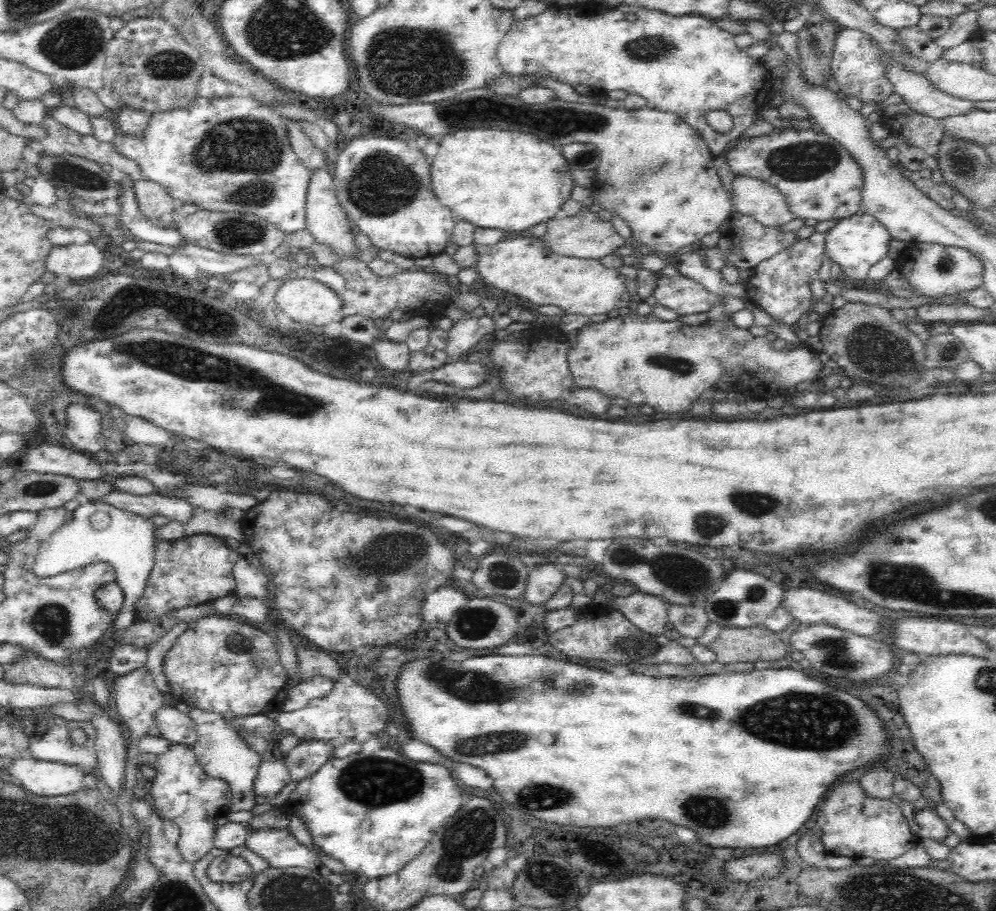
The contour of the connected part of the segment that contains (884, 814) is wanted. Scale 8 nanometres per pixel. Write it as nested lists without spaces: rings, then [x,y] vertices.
[[[859,782],[840,784],[828,792],[828,798],[820,806],[815,828],[822,829],[822,842],[830,854],[851,856],[856,860],[873,858],[885,863],[918,843],[913,823],[902,816],[901,808],[890,800],[868,798]]]

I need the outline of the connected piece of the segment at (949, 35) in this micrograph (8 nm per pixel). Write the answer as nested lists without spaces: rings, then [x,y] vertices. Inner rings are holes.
[[[968,7],[961,14],[952,17],[948,32],[936,38],[936,44],[944,50],[967,42],[966,40],[969,40],[972,33],[980,31],[978,17],[976,7]]]

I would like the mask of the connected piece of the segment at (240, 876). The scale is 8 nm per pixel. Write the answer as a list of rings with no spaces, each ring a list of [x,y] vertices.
[[[229,851],[226,855],[220,855],[210,861],[207,874],[212,882],[240,883],[250,878],[252,868],[244,858],[232,855]]]

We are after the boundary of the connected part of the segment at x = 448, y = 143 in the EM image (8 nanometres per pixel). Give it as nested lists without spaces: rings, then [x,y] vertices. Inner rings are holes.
[[[460,129],[443,136],[430,170],[435,196],[458,220],[469,222],[476,228],[493,228],[511,235],[554,219],[562,205],[571,200],[576,183],[561,148],[533,134],[514,129]]]

